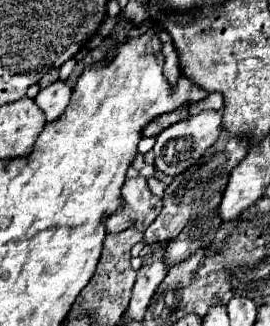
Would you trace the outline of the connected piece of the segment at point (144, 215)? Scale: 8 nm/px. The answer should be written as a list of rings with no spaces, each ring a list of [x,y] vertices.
[[[141,175],[135,179],[127,179],[121,193],[125,205],[107,219],[107,231],[119,233],[127,227],[145,231],[151,225],[153,217],[157,217],[157,213],[161,211],[161,199],[149,191],[147,179]]]

